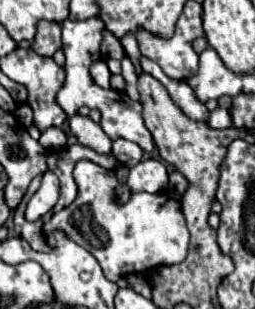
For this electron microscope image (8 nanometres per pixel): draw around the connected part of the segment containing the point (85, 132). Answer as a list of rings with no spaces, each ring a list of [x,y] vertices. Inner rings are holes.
[[[73,115],[69,117],[69,127],[71,135],[75,135],[81,145],[91,147],[97,153],[111,153],[111,139],[105,135],[99,123],[83,115]]]

